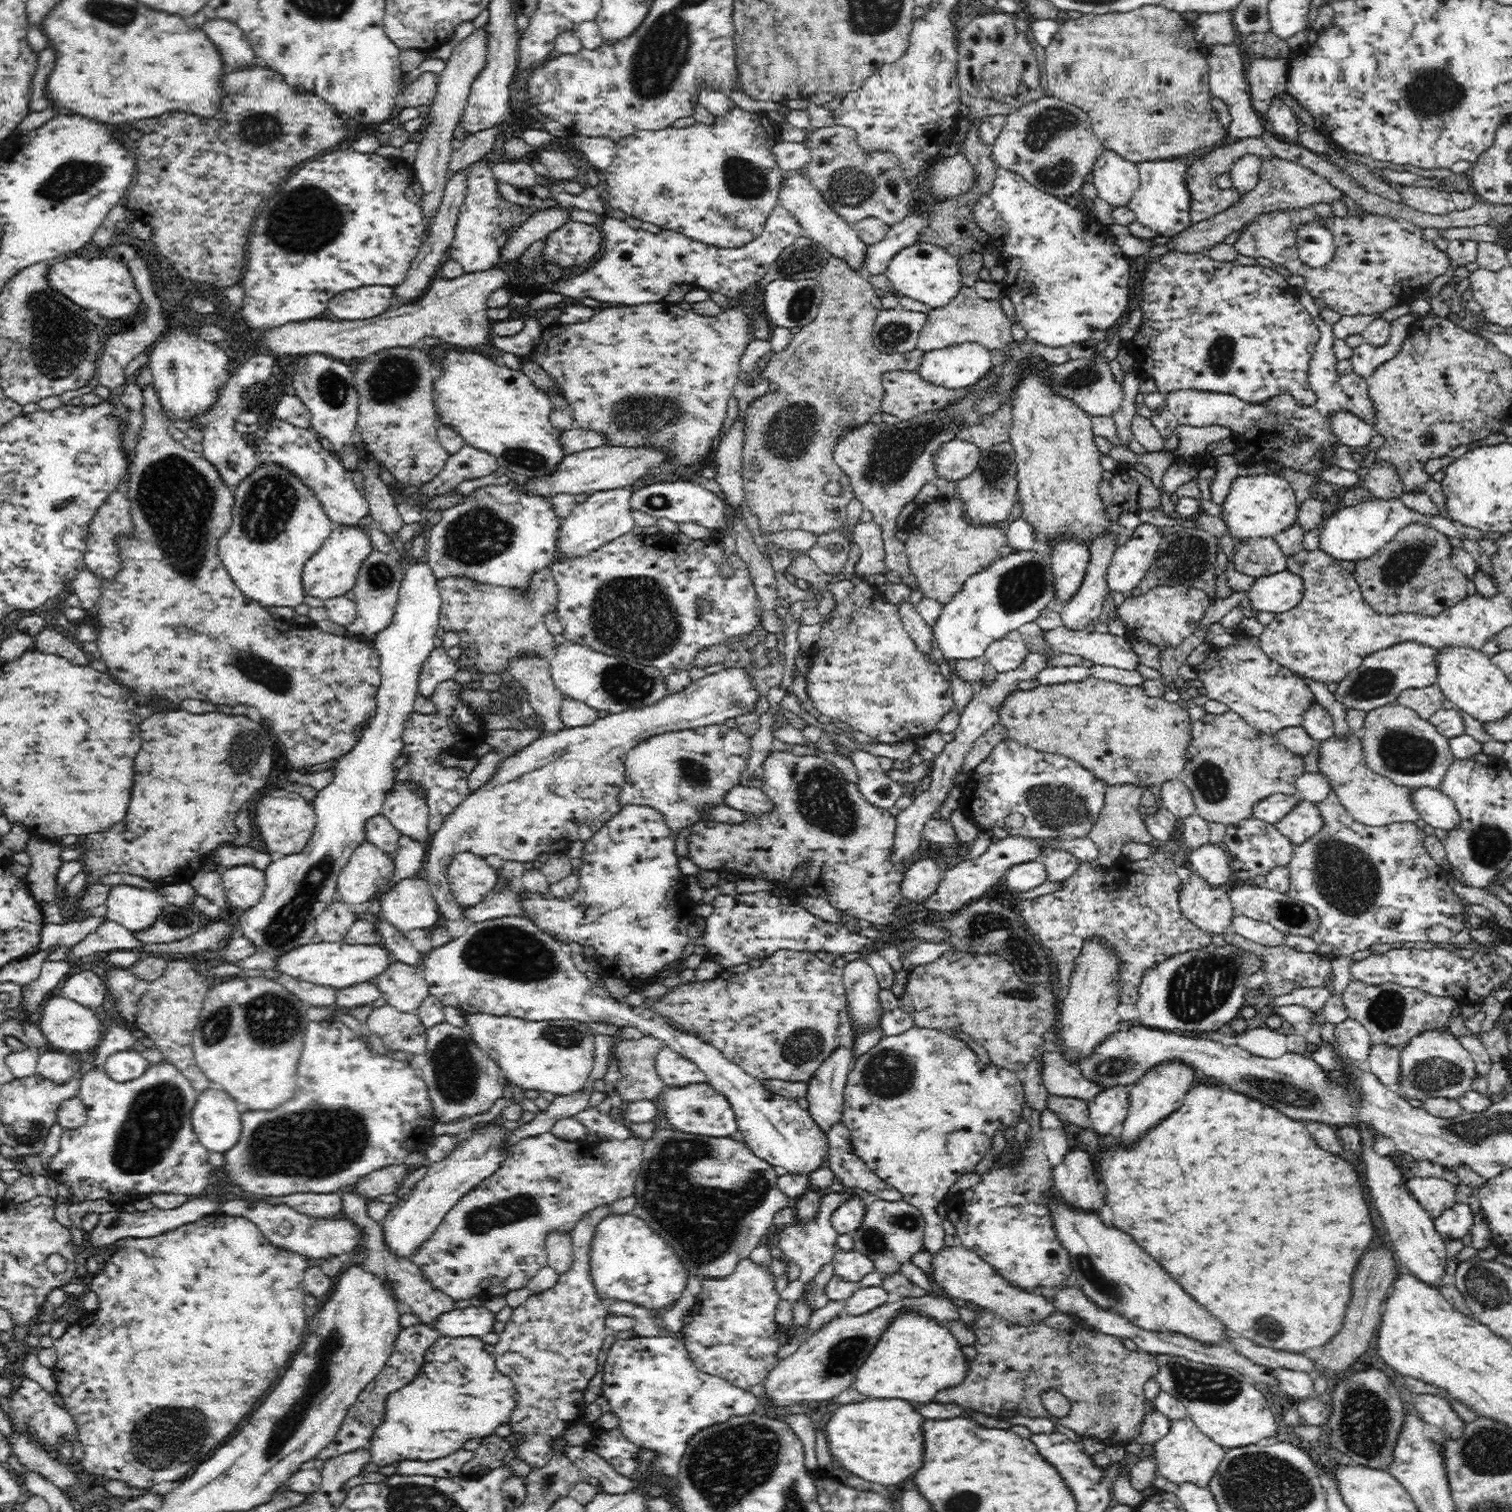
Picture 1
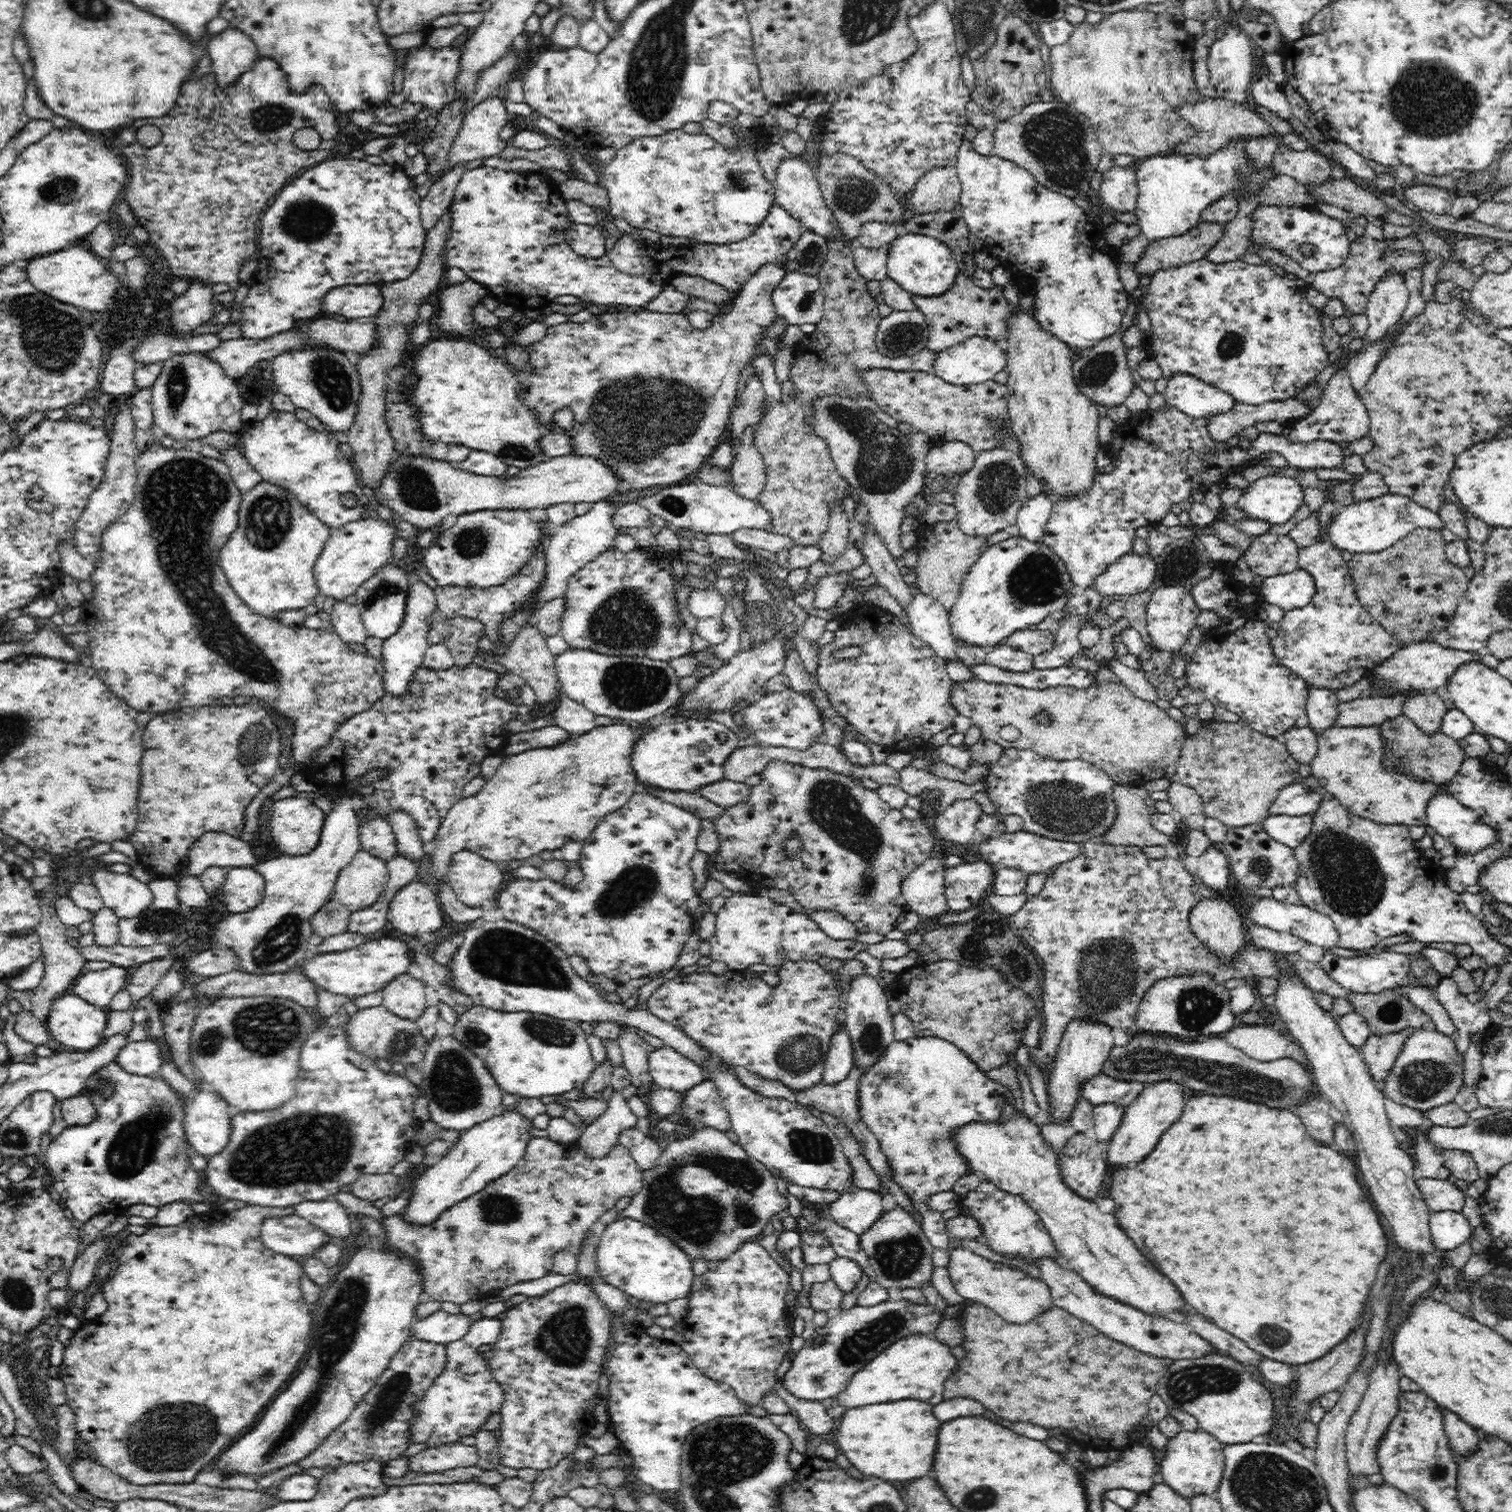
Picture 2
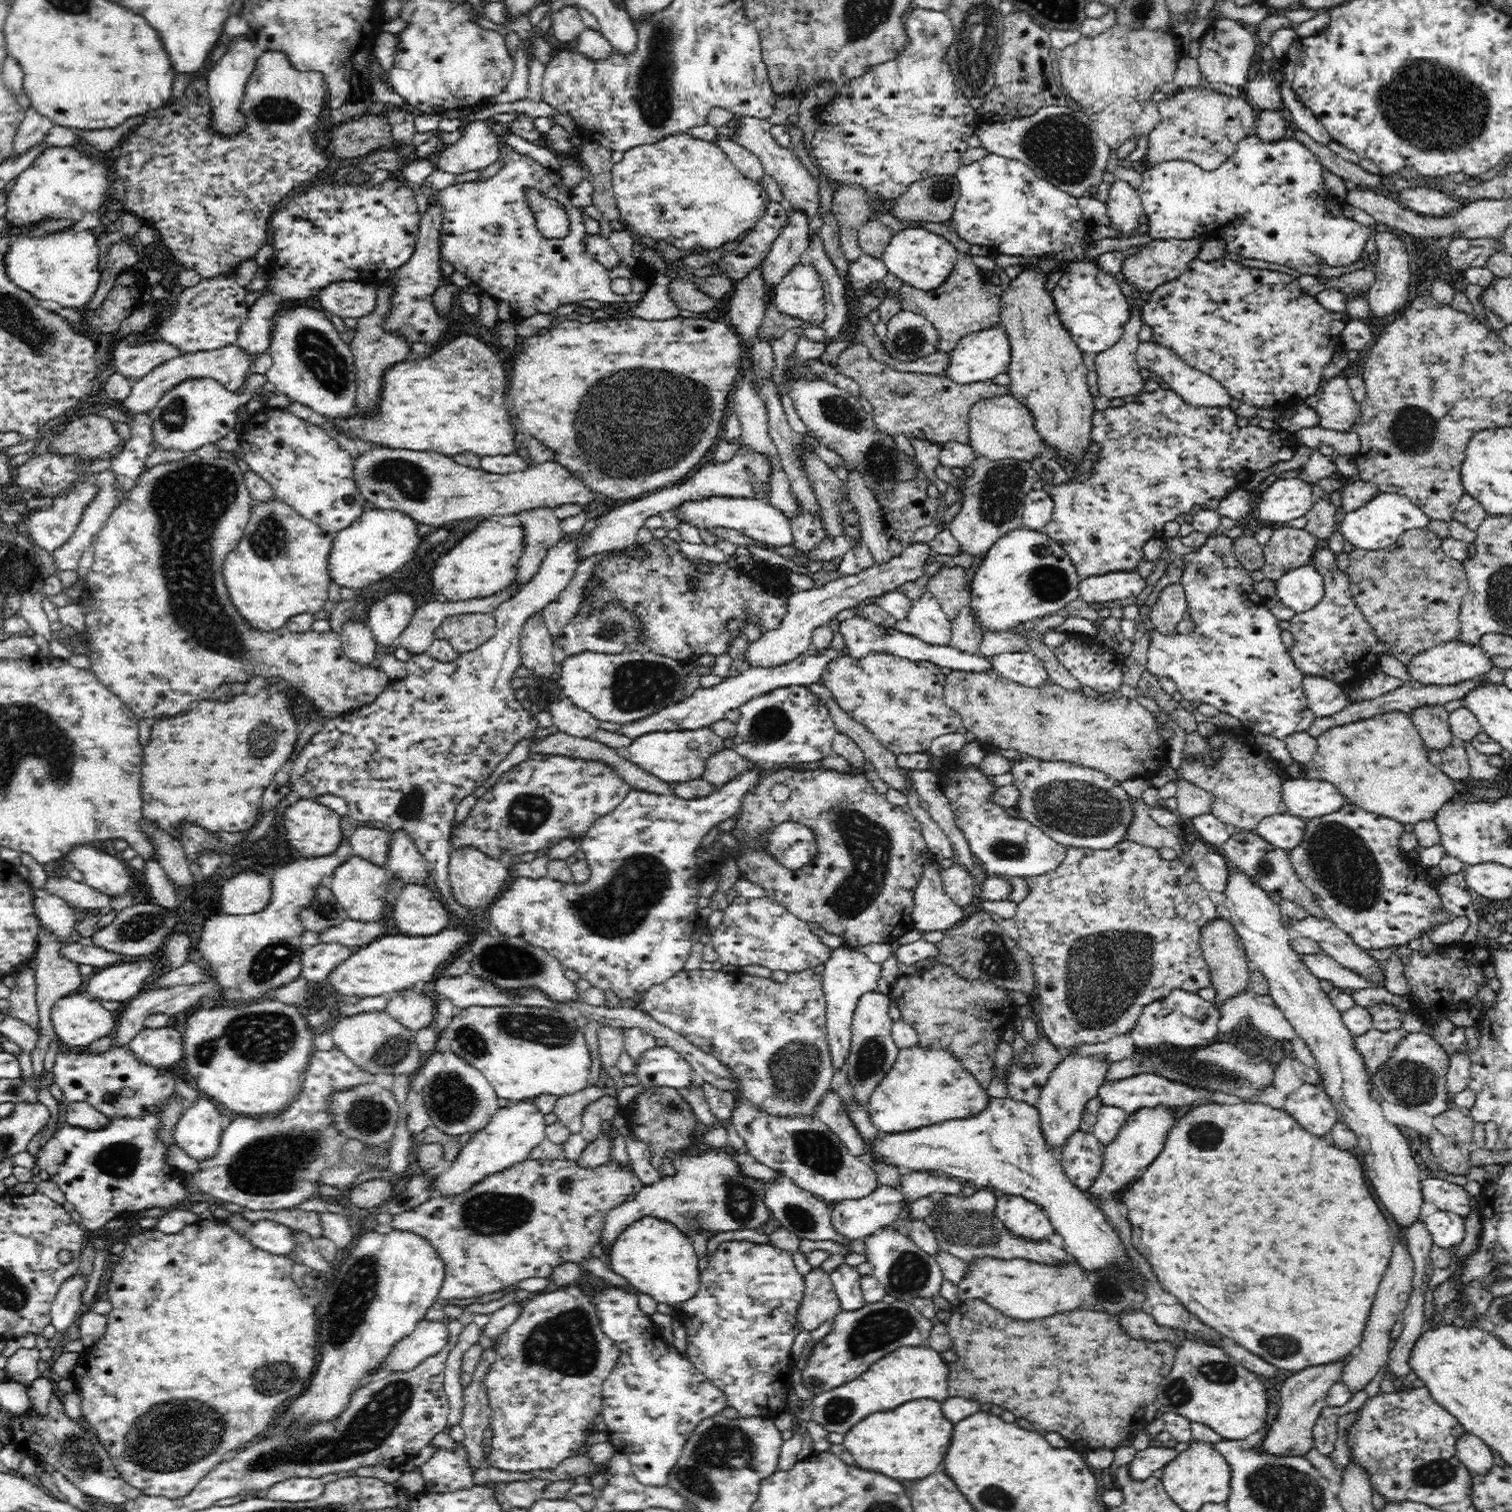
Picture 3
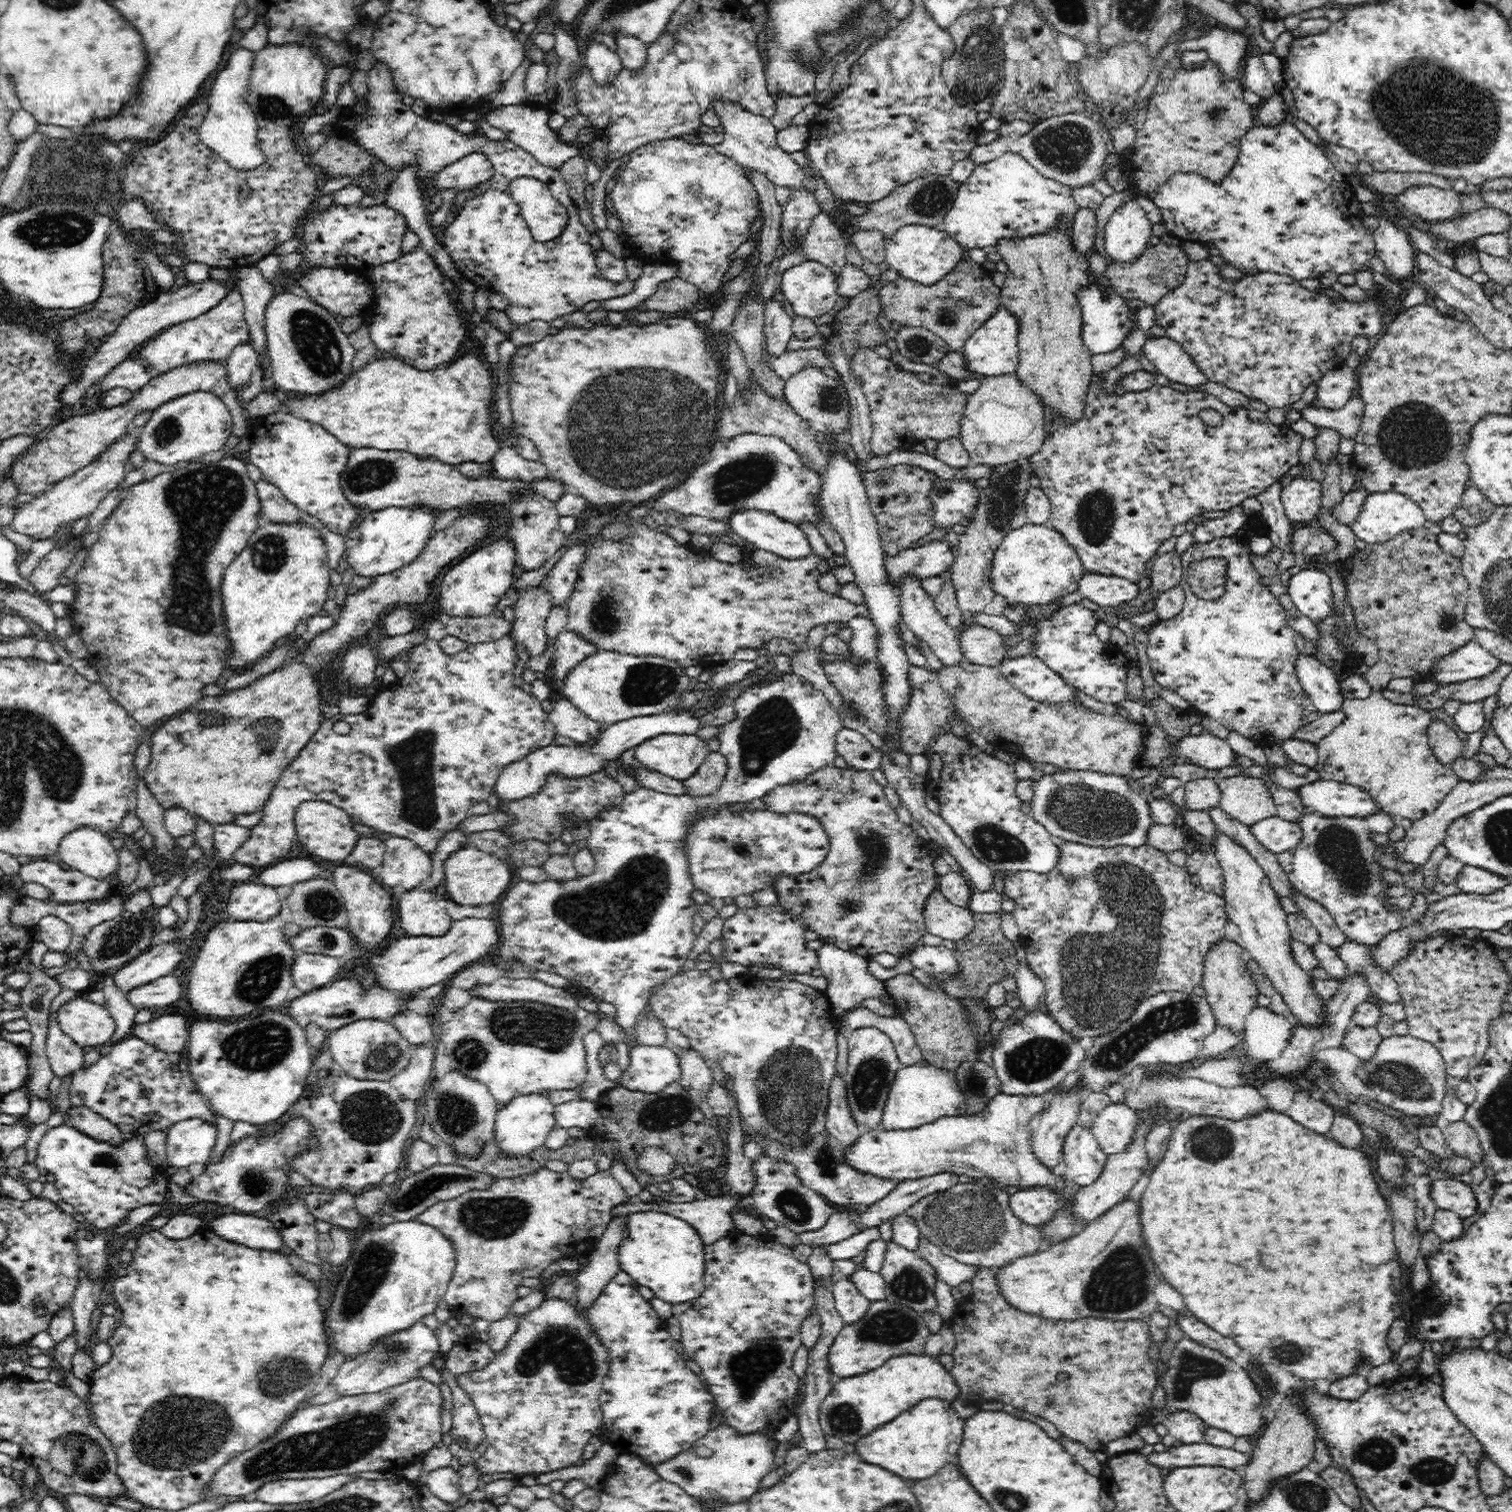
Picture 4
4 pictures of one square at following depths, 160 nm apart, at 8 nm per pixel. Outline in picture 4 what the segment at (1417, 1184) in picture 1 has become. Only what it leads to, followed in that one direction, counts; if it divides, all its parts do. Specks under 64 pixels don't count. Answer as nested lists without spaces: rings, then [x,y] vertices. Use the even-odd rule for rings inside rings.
[[[1459,1178],[1436,1179],[1432,1181],[1430,1188],[1430,1197],[1439,1209],[1455,1212],[1463,1219],[1476,1214],[1477,1199],[1470,1185]]]

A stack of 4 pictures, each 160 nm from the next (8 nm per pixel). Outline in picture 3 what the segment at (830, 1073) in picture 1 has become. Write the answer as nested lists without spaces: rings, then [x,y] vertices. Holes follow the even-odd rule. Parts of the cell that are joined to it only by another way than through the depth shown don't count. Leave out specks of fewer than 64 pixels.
[[[842,946],[835,949],[831,959],[824,963],[823,991],[827,1002],[827,1043],[832,1069],[843,1070],[851,1049],[851,1020],[858,996],[862,992],[875,990],[882,965],[872,962],[859,949]]]

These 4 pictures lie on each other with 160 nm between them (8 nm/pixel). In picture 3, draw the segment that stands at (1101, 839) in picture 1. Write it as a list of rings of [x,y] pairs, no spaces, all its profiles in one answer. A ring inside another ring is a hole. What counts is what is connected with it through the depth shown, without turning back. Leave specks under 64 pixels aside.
[[[1129,796],[1130,824],[1122,836],[1124,841],[1141,844],[1143,847],[1174,848],[1180,853],[1180,840],[1172,828],[1164,828],[1152,818],[1151,810],[1154,806],[1146,805],[1142,797]]]

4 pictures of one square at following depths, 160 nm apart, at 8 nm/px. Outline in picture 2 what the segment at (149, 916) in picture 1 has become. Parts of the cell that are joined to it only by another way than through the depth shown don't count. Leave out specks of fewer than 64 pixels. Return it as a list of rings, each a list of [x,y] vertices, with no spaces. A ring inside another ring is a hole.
[[[99,867],[91,878],[102,895],[104,906],[118,919],[136,919],[153,904],[150,887],[129,873],[113,873]]]

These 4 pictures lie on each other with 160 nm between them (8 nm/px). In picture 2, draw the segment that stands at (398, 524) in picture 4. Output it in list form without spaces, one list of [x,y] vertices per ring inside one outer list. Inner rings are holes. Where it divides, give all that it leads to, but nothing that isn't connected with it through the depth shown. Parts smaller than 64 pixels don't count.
[[[366,516],[356,522],[334,527],[312,566],[311,574],[318,592],[320,591],[326,598],[335,598],[337,601],[354,594],[362,581],[366,580],[376,568],[394,561],[390,556],[390,540],[394,537],[394,533],[393,524],[381,518],[371,519]]]

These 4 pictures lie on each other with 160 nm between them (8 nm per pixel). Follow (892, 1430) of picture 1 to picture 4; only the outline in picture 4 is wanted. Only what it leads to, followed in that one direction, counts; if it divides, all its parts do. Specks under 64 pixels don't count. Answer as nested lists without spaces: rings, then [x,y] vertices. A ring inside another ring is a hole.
[[[926,1398],[908,1409],[908,1412],[898,1414],[898,1418],[890,1424],[864,1436],[858,1446],[855,1442],[855,1454],[860,1460],[878,1464],[902,1478],[924,1480],[934,1476],[934,1472],[938,1472],[938,1468],[946,1466],[948,1462],[954,1462],[958,1444],[962,1444],[962,1428],[964,1422],[948,1402]]]

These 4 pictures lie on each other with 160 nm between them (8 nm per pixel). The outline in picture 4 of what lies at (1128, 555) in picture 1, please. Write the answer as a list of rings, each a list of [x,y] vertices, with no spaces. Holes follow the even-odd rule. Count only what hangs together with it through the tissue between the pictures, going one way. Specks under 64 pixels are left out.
[[[1088,572],[1079,580],[1077,591],[1100,607],[1118,606],[1139,594],[1138,585],[1126,577]]]

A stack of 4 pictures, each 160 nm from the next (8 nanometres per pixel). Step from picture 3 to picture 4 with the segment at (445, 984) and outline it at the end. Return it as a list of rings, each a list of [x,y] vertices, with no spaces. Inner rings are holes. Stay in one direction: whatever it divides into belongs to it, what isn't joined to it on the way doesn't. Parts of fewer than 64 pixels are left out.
[[[502,976],[489,985],[475,986],[471,992],[475,990],[477,991],[474,997],[488,999],[494,1002],[528,1000],[564,1008],[569,1011],[574,1011],[579,1007],[578,999],[570,995],[564,988],[550,986],[531,978],[512,980]]]

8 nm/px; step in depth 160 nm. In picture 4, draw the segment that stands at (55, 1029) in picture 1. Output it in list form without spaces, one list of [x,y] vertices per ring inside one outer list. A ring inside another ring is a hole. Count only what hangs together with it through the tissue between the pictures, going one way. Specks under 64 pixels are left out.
[[[78,995],[56,1012],[59,1030],[80,1047],[100,1047],[114,1036],[116,1023],[110,1011]]]

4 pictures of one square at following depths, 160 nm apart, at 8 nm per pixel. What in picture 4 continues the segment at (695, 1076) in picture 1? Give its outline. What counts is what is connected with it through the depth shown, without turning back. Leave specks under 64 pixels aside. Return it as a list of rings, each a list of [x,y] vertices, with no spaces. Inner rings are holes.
[[[664,1045],[629,1046],[630,1064],[617,1080],[631,1091],[655,1093],[681,1078],[680,1059],[676,1050]]]

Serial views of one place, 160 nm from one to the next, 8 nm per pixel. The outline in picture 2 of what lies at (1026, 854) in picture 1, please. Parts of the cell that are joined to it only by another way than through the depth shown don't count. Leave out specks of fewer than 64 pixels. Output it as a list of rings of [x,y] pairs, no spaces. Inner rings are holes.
[[[987,858],[974,862],[963,862],[954,867],[945,868],[944,899],[946,899],[947,910],[959,913],[971,909],[977,905],[978,900],[982,900],[993,890],[995,876],[994,867]]]

